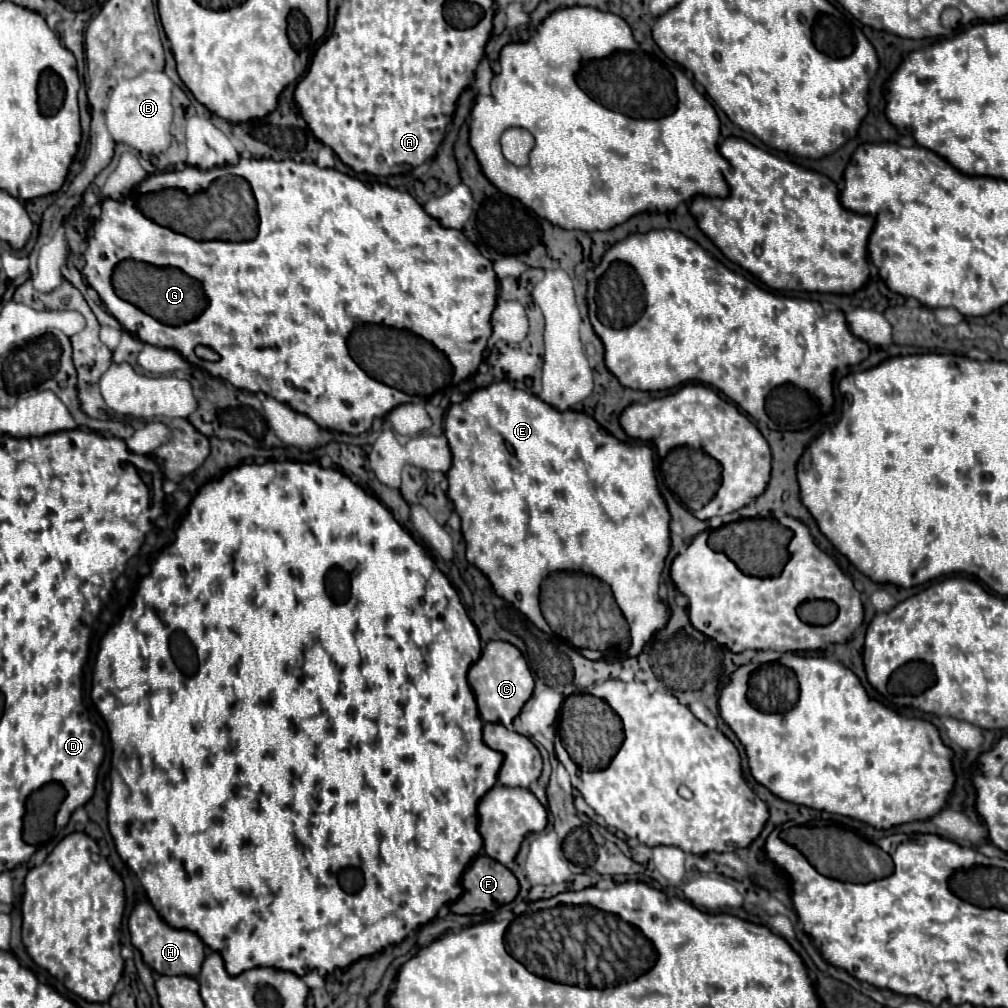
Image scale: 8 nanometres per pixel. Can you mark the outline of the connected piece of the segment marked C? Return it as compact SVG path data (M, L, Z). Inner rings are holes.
M498 640L486 644L480 660L468 672L468 682L476 696L480 716L486 722L498 722L510 730L512 730L512 720L520 714L522 706L534 692L534 678L526 660L522 658L522 652L516 646Z

